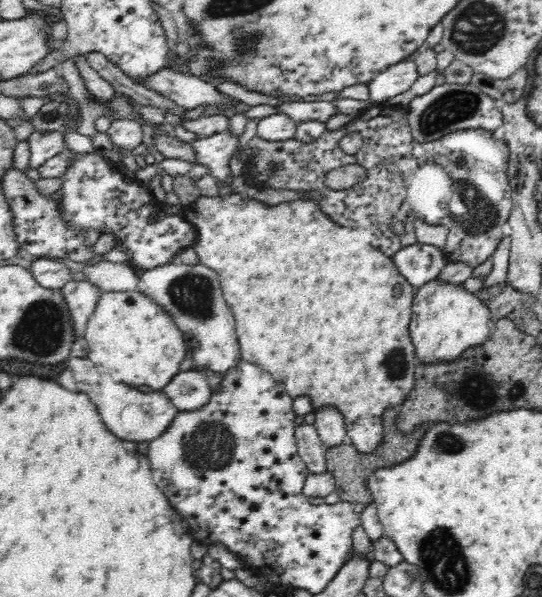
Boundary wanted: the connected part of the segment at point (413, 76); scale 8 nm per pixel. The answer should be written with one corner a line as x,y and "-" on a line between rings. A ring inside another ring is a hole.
401,60
376,75
369,82
371,100
377,104
385,103
389,98
401,95
413,88
421,79
417,62

